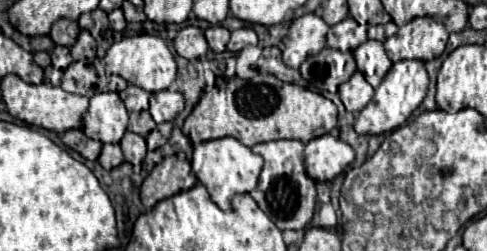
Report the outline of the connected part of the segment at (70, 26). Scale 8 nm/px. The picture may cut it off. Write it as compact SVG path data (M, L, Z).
M58 20L58 22L54 22L52 24L52 30L50 30L50 38L56 42L56 44L60 44L60 46L72 46L74 42L76 42L76 38L78 38L78 32L80 32L80 28L78 28L78 22L74 22L74 20Z

